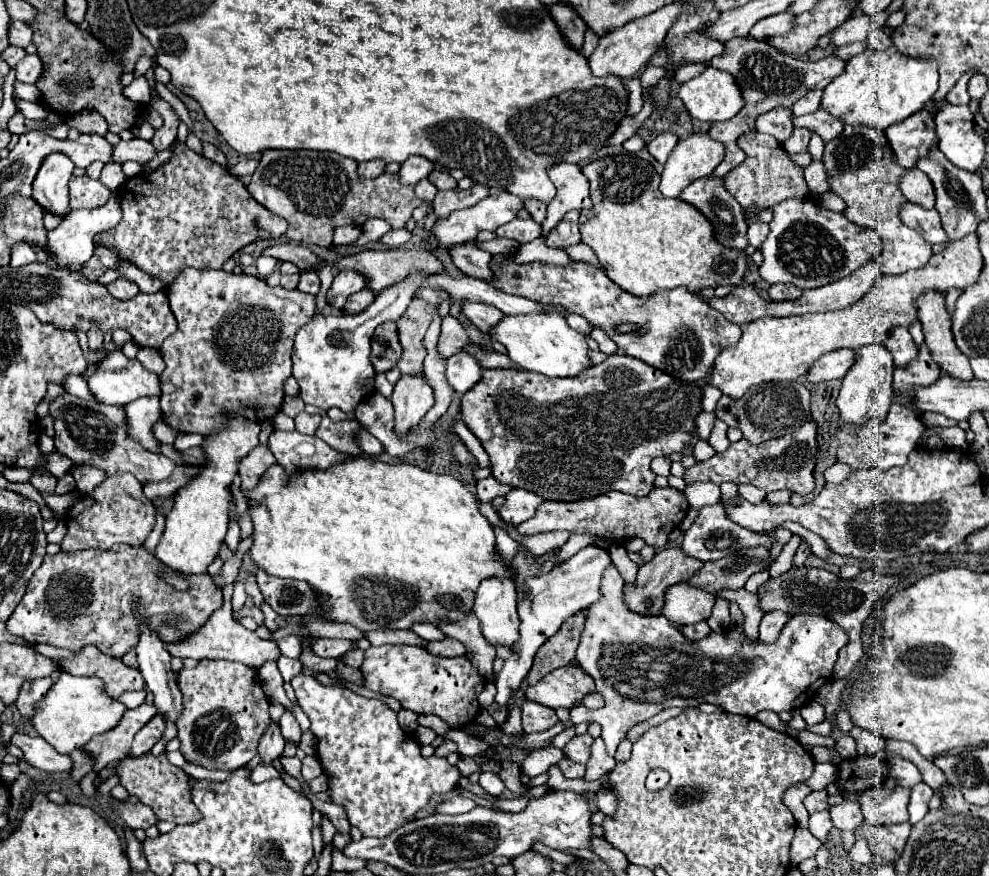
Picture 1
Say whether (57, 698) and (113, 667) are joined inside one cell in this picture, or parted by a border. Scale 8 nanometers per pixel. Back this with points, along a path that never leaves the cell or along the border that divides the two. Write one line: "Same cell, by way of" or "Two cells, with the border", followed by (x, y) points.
Two cells, with the border (63, 671), (76, 676), (101, 678), (104, 681), (107, 693), (115, 699), (120, 699)

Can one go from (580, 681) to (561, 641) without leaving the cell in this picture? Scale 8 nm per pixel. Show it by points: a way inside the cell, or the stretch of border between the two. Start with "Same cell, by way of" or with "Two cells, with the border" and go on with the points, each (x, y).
Two cells, with the border (529, 685), (535, 686), (546, 674), (550, 674), (556, 668), (569, 666), (576, 662)

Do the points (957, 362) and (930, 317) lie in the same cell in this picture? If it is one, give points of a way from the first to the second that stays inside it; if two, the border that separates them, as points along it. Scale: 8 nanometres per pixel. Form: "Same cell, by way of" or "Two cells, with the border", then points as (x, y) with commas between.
Same cell, by way of (940, 339)

